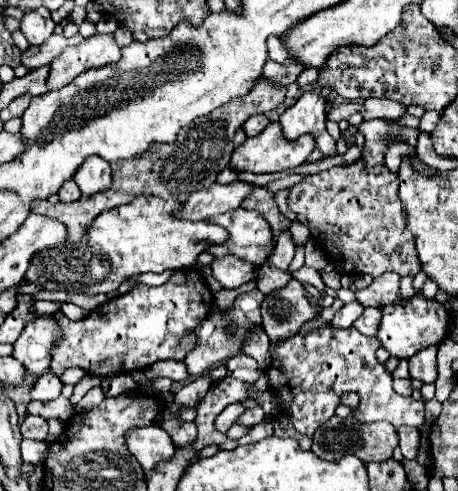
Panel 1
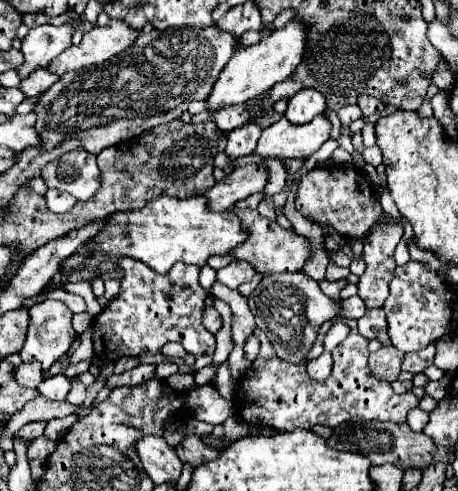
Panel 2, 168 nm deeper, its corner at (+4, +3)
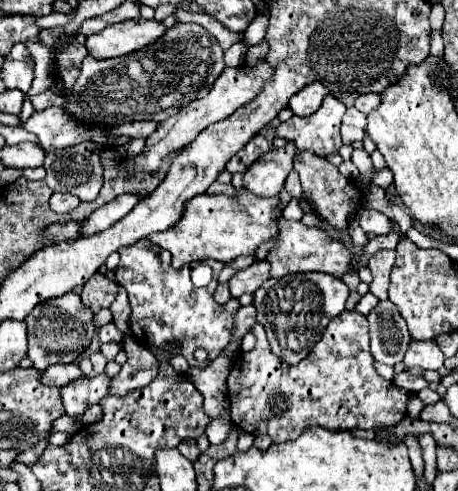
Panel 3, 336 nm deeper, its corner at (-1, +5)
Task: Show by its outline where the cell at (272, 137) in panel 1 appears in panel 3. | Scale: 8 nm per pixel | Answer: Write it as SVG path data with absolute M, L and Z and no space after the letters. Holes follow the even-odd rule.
M333 95L323 99L323 105L311 117L291 117L289 121L279 123L275 129L275 137L283 137L285 141L293 141L297 151L313 151L319 157L327 157L337 153L341 147L341 119L345 113L345 105L337 101Z

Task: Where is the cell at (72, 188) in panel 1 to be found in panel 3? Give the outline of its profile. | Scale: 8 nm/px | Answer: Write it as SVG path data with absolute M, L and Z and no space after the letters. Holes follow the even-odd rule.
M53 193L49 199L51 209L57 213L71 213L79 203L81 203L79 197L75 197L71 193Z

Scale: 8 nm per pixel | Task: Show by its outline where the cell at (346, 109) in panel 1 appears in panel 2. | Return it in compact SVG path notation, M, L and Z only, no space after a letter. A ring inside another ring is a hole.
M348 105L348 107L342 107L338 111L338 117L342 121L342 127L348 127L352 121L356 121L356 119L362 117L362 111L360 111L358 105Z

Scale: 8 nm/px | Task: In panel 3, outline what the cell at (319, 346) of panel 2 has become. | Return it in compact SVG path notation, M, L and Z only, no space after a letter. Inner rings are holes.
M343 311L327 325L323 339L315 345L307 359L299 365L287 365L277 355L271 353L265 329L257 323L251 333L257 337L257 345L251 353L241 353L235 359L235 365L227 377L227 395L229 395L229 411L231 419L237 427L249 433L267 433L275 443L295 439L309 425L321 425L331 431L347 431L347 429L373 429L383 425L395 425L407 415L407 399L409 391L397 389L393 381L383 379L375 367L373 357L369 353L369 329L365 315L357 311Z

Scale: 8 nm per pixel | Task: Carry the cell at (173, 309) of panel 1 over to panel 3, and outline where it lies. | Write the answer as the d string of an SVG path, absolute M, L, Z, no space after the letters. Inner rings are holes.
M141 239L131 247L123 247L119 251L121 261L115 271L117 283L123 285L129 293L131 319L129 327L135 339L145 347L167 347L173 341L179 343L179 349L185 349L185 359L191 367L207 367L229 343L233 329L233 313L239 309L235 299L227 301L227 305L217 305L213 301L213 293L217 287L217 275L223 269L223 263L209 261L207 265L213 269L213 281L207 287L193 287L191 283L191 265L183 265L181 269L171 267L171 255L149 241ZM195 349L207 351L207 361L199 363L193 359Z

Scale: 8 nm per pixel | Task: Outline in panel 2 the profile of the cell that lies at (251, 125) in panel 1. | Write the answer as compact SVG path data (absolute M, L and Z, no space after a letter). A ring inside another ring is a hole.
M250 123L250 125L242 125L242 127L236 127L228 133L228 145L226 145L226 157L228 159L238 159L238 157L244 157L244 155L250 155L256 147L256 141L260 137L260 125L256 123Z

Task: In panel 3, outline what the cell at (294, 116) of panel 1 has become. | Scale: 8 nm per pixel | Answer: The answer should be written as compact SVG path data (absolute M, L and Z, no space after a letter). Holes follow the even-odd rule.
M311 83L311 85L303 87L299 93L295 93L291 97L289 109L297 117L309 117L309 115L313 115L321 107L325 95L329 95L327 87L323 87L321 83Z

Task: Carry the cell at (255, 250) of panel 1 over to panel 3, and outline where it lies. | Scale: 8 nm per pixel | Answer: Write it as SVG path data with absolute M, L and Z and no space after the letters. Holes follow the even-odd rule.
M279 219L279 235L275 237L277 247L273 247L267 253L267 263L271 265L271 277L285 277L289 273L307 273L307 271L321 271L335 277L341 277L347 273L347 267L351 261L355 261L355 255L335 237L331 237L325 229L317 227L305 227L301 221L287 221Z

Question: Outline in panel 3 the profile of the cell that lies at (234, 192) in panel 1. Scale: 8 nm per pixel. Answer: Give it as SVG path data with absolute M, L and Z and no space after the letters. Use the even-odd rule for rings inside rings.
M287 143L285 147L263 153L243 173L243 189L261 197L279 195L283 189L285 177L293 169L293 155L295 155L293 143Z

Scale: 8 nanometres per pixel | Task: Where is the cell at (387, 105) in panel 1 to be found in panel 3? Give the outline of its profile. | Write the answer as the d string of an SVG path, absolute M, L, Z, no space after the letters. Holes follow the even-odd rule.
M367 93L367 95L359 95L359 97L357 97L355 107L357 107L361 113L369 115L371 111L375 111L375 107L379 107L379 103L381 103L381 97L379 97L377 93Z

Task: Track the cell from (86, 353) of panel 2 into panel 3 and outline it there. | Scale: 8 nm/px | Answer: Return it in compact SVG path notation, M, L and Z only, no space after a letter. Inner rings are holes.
M95 273L95 275L83 285L83 293L81 293L83 303L85 303L93 313L99 313L101 309L109 307L115 297L117 297L117 283L109 281L109 279L107 279L105 275L101 275L101 273Z

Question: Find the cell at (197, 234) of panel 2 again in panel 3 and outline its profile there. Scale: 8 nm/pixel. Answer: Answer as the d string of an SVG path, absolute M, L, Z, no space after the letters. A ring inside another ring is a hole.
M241 173L232 176L231 183L237 189L235 197L207 195L207 193L197 195L195 199L187 201L187 207L179 223L175 223L175 227L163 233L155 233L147 239L171 253L173 267L183 267L191 261L207 261L207 259L227 263L239 255L253 255L261 243L277 235L277 217L281 215L275 211L275 207L279 203L279 195L277 197L251 195L249 191L243 189L242 179Z

